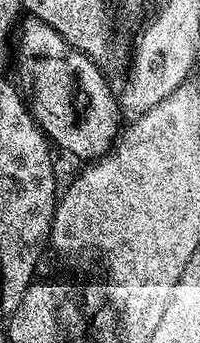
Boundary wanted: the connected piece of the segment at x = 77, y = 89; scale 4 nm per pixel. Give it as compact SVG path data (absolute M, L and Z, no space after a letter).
M33 16L21 19L16 58L17 54L21 89L30 90L30 112L47 139L78 158L86 158L82 160L97 160L109 154L120 130L120 107L115 91L110 91L105 76L98 71L99 63L68 44L60 32Z

